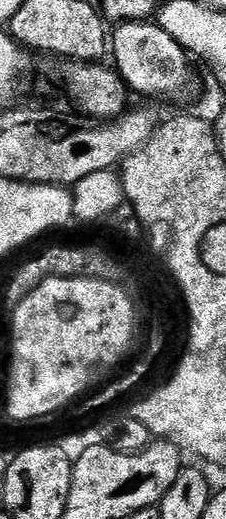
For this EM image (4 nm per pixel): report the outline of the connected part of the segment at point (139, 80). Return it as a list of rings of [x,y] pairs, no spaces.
[[[123,21],[109,39],[109,47],[115,51],[113,66],[123,82],[132,92],[159,99],[162,95],[171,95],[175,103],[191,99],[199,91],[199,79],[191,68],[192,56],[165,29],[155,21]]]

